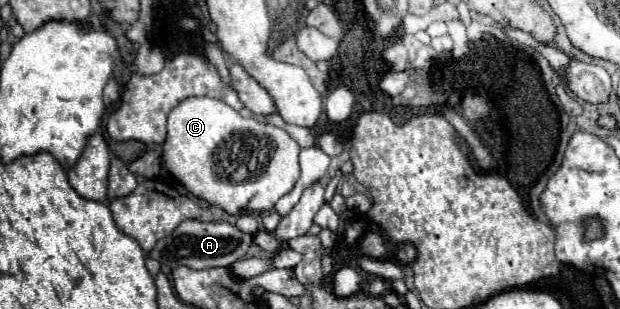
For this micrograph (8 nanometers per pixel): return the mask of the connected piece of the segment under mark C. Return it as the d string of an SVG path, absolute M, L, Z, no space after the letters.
M185 98L167 118L163 162L167 170L197 198L229 214L271 210L299 180L299 144L281 128L257 118L243 118L215 98Z

